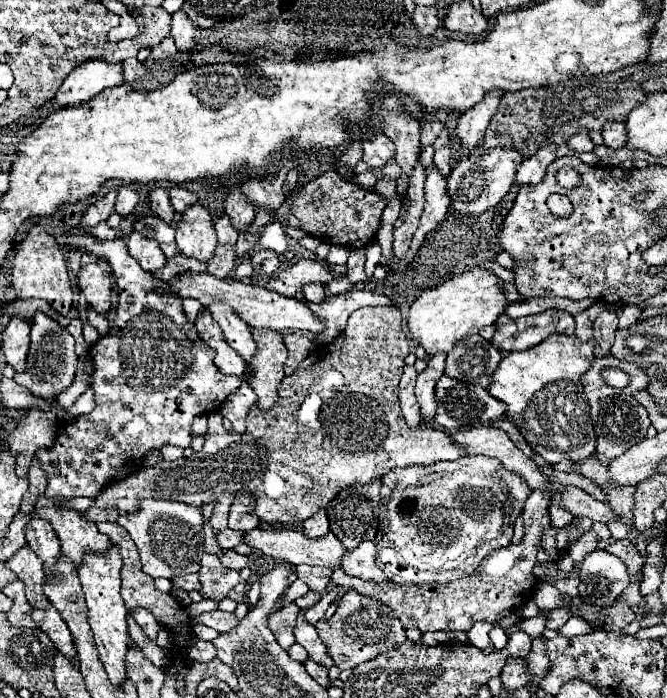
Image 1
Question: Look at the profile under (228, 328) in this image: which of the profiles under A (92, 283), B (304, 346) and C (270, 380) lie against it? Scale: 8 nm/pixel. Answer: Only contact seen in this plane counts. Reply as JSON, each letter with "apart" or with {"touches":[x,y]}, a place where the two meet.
{"A":"apart","B":"apart","C":{"touches":[253,354]}}

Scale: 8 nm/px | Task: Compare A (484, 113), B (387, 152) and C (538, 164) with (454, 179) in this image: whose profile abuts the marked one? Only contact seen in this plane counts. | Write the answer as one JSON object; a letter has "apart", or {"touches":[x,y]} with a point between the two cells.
{"A":{"touches":[474,145]},"B":"apart","C":{"touches":[516,170]}}

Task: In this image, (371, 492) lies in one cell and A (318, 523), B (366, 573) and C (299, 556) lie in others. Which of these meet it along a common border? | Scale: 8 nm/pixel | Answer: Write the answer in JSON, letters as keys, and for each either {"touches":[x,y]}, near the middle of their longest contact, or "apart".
{"A":{"touches":[328,519]},"B":{"touches":[359,544]},"C":{"touches":[338,539]}}

